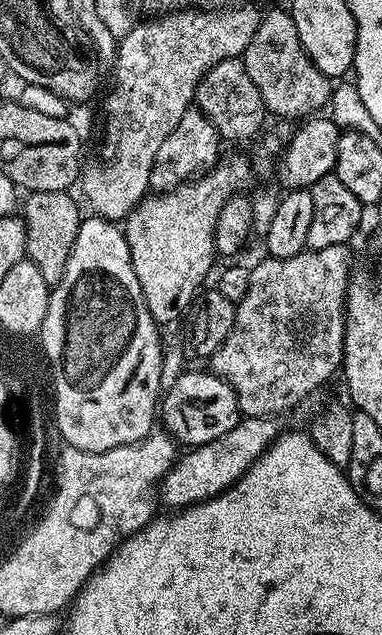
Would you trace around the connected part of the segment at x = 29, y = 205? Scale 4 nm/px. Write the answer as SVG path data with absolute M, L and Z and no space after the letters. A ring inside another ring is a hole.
M38 191L37 193L28 193L27 196L25 196L25 201L24 198L22 201L22 209L24 205L22 216L24 219L24 226L26 227L26 257L27 260L35 263L35 265L38 267L38 271L42 271L42 279L46 279L46 283L49 285L49 287L55 287L62 279L62 275L66 271L66 259L70 259L70 251L74 247L74 239L78 239L78 227L80 226L82 220L82 212L80 213L81 206L78 204L78 201L78 206L76 206L76 201L71 197L72 195L73 194L68 191Z

